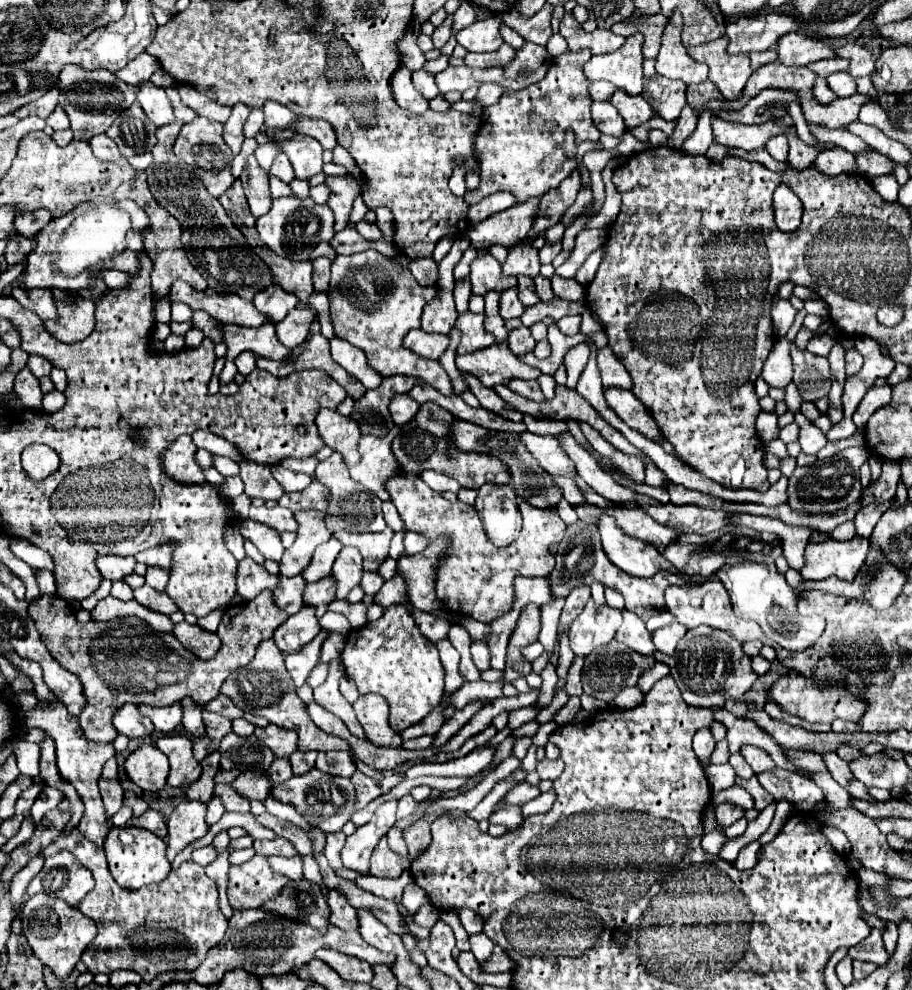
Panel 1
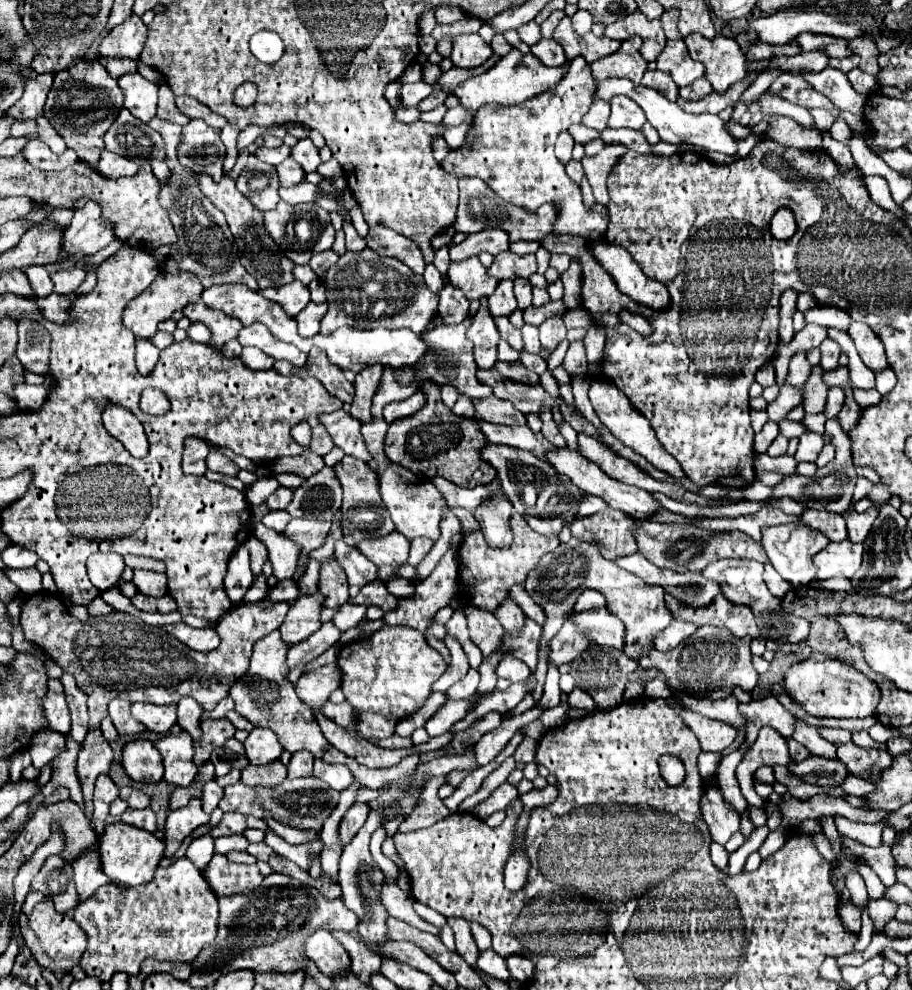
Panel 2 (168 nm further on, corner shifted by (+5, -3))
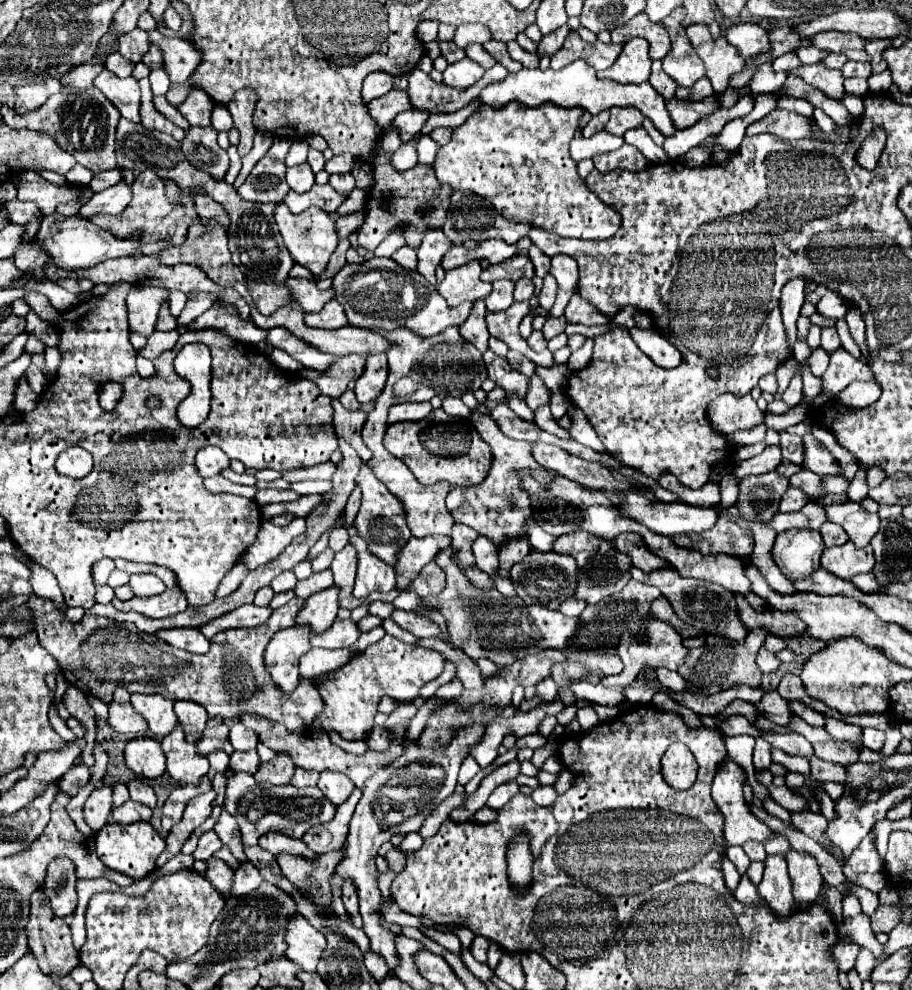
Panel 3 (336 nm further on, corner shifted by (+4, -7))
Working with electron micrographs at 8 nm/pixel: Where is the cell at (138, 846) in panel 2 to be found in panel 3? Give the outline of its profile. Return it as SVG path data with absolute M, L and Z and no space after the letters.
M137 821L129 825L119 825L119 823L107 823L103 829L99 829L95 837L97 845L97 855L99 859L113 871L127 873L129 877L143 879L155 869L155 859L161 855L165 849L165 841L159 837L159 833L153 829L151 823L147 821Z

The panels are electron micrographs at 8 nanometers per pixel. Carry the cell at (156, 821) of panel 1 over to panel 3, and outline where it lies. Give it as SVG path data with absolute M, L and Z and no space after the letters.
M129 799L123 805L113 807L111 819L115 823L121 823L121 825L127 825L127 823L133 823L133 821L149 821L151 819L151 809L147 805L139 805L137 801Z

